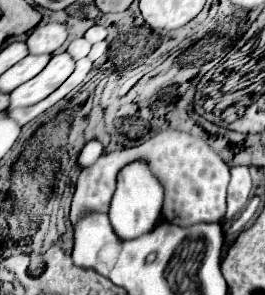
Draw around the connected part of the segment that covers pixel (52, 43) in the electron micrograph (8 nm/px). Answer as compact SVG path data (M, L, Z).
M46 23L46 25L36 25L26 39L28 53L40 55L40 53L54 53L68 37L66 25L62 23Z

